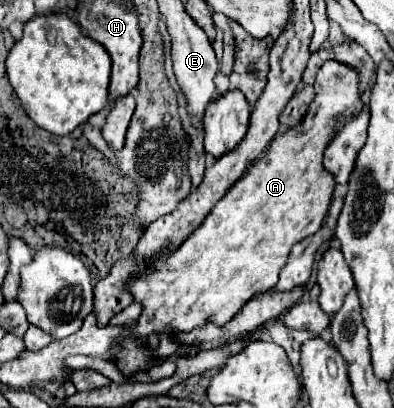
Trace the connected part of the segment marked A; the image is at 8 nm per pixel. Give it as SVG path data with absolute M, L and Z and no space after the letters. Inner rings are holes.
M327 60L317 72L315 98L309 104L309 110L303 116L301 124L283 134L277 134L271 140L265 154L259 160L251 162L251 166L247 166L243 176L211 208L203 224L177 250L173 250L165 260L161 260L153 274L145 274L131 282L131 294L143 304L143 314L139 316L133 328L133 338L121 340L123 350L119 354L117 368L125 376L131 376L137 370L147 370L151 364L155 364L155 360L167 360L181 354L189 354L191 350L175 346L175 342L171 340L173 330L189 332L195 326L203 326L207 320L215 322L217 326L229 322L231 316L237 314L249 298L275 286L281 268L287 264L291 248L321 228L335 192L335 176L323 168L321 160L325 154L325 146L337 134L337 124L357 118L363 110L359 80L361 74L355 68L337 60ZM151 332L157 332L161 336L155 356L153 350L147 350L143 346L143 340Z

